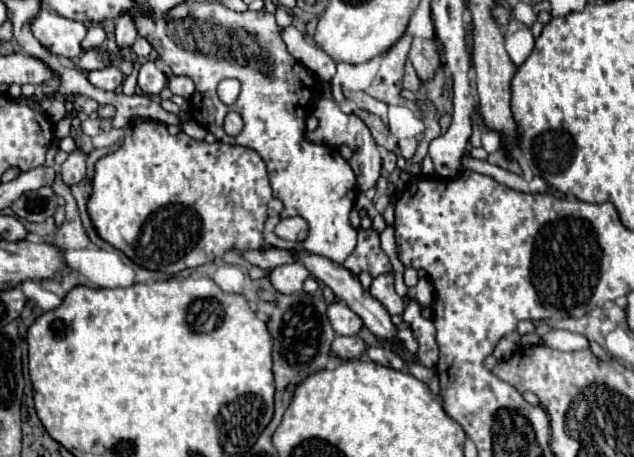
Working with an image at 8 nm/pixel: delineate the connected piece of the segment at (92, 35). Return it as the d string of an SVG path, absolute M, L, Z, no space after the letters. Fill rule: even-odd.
M100 24L90 26L84 40L82 40L82 50L92 50L92 48L98 48L104 40L106 40L106 32L104 32L104 28L102 28Z

